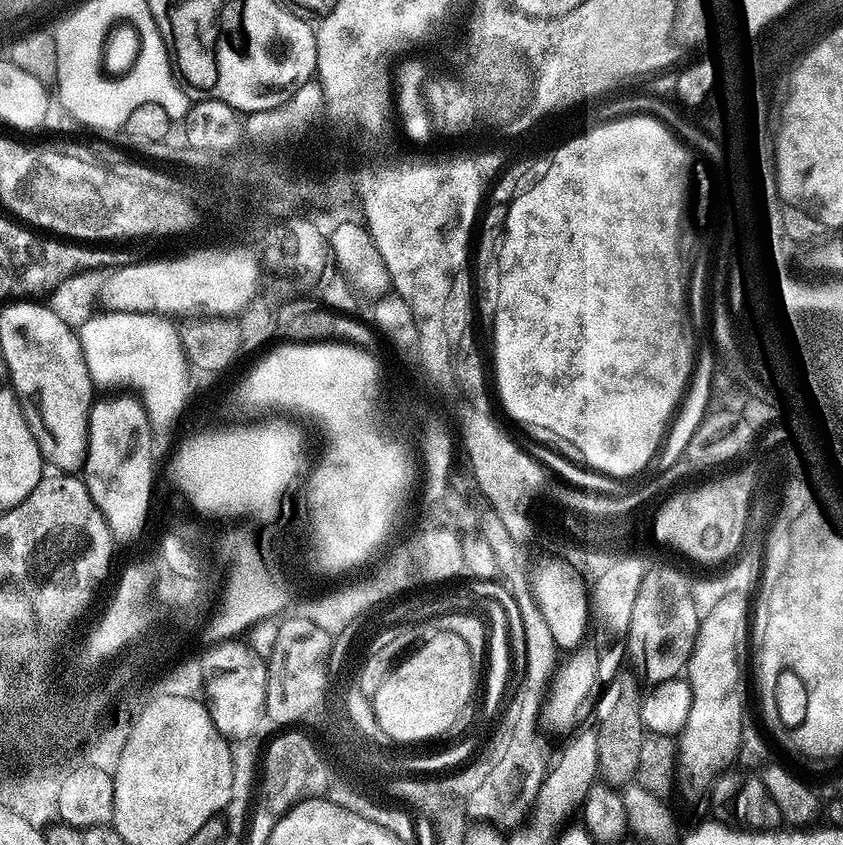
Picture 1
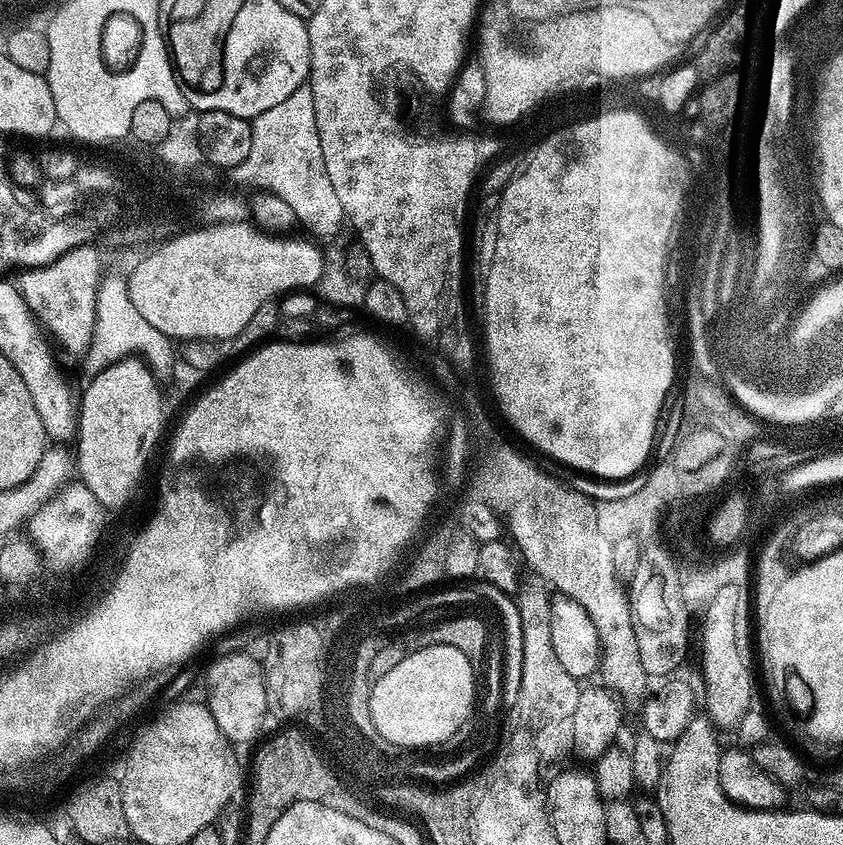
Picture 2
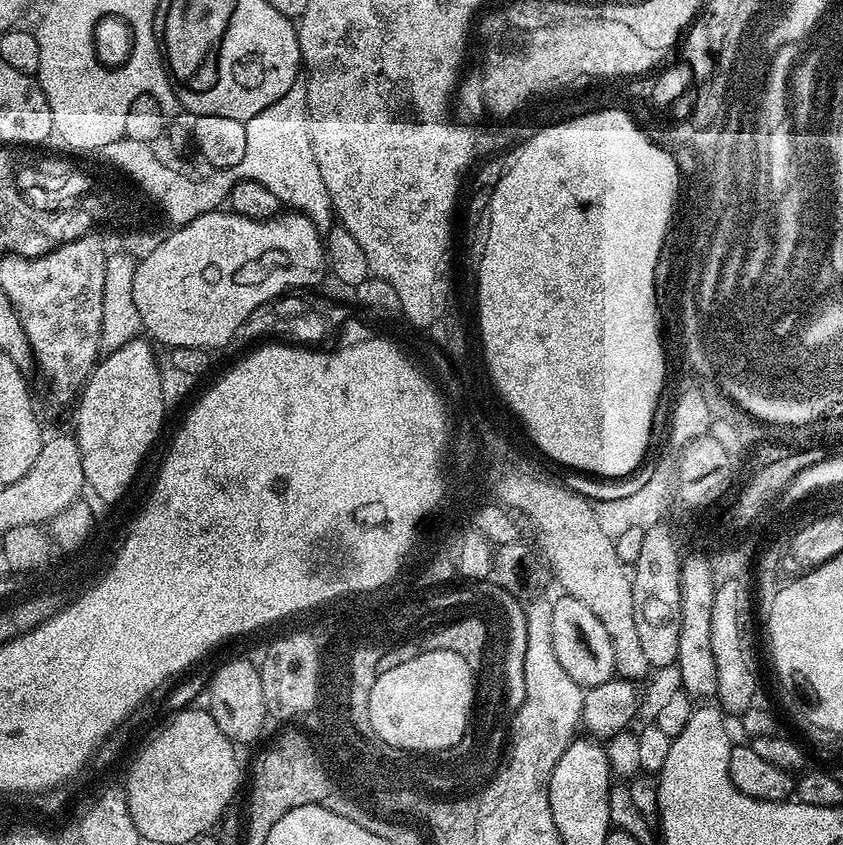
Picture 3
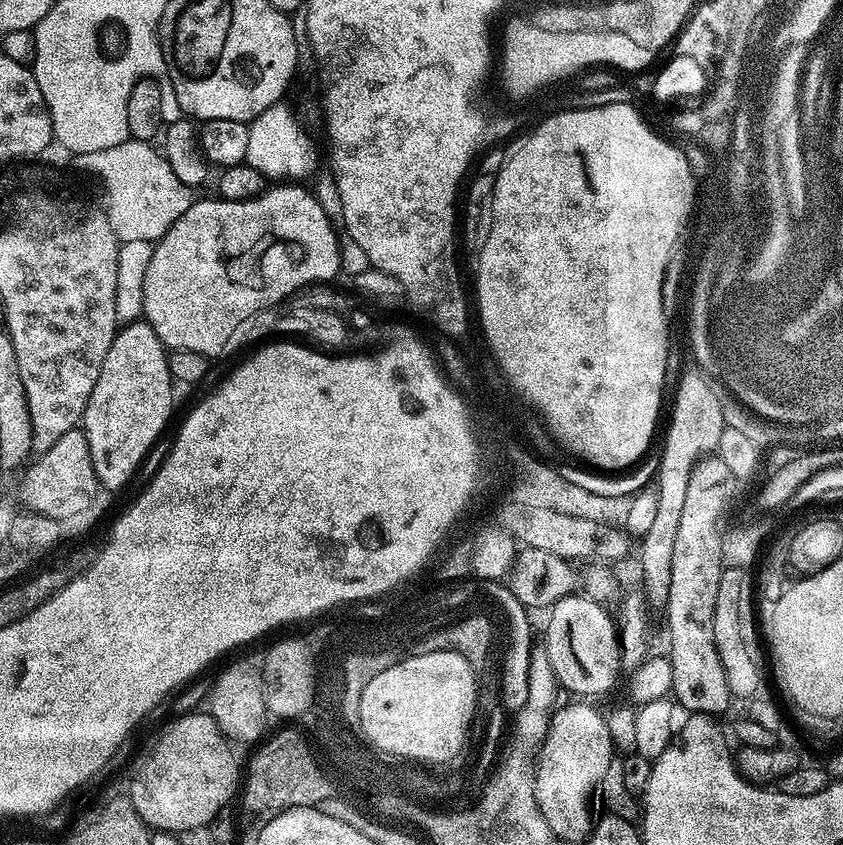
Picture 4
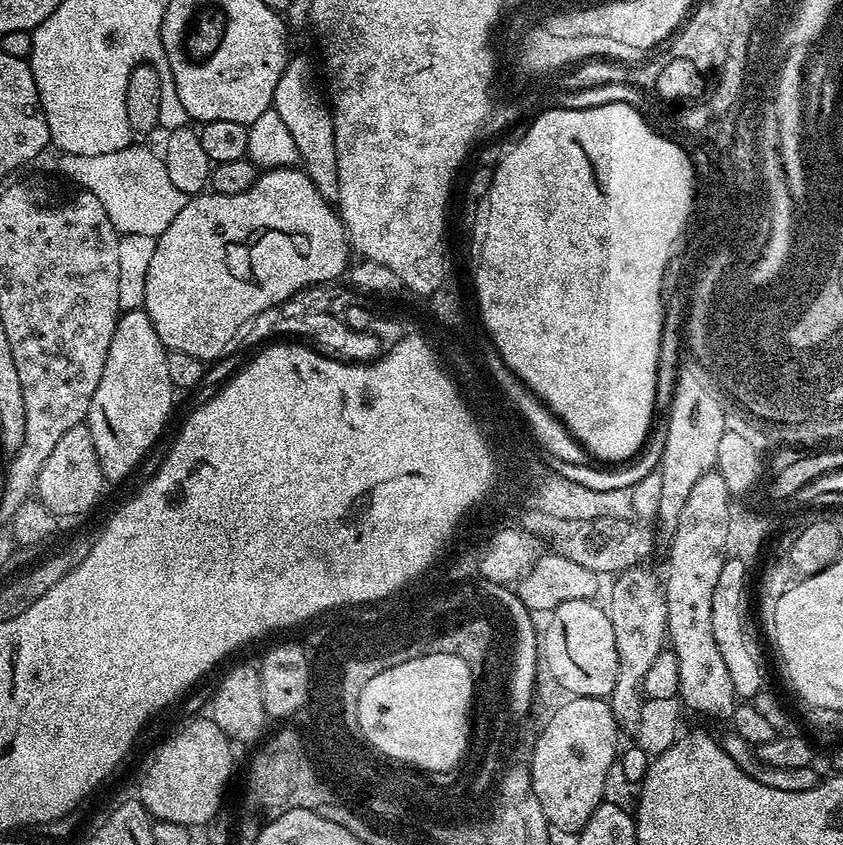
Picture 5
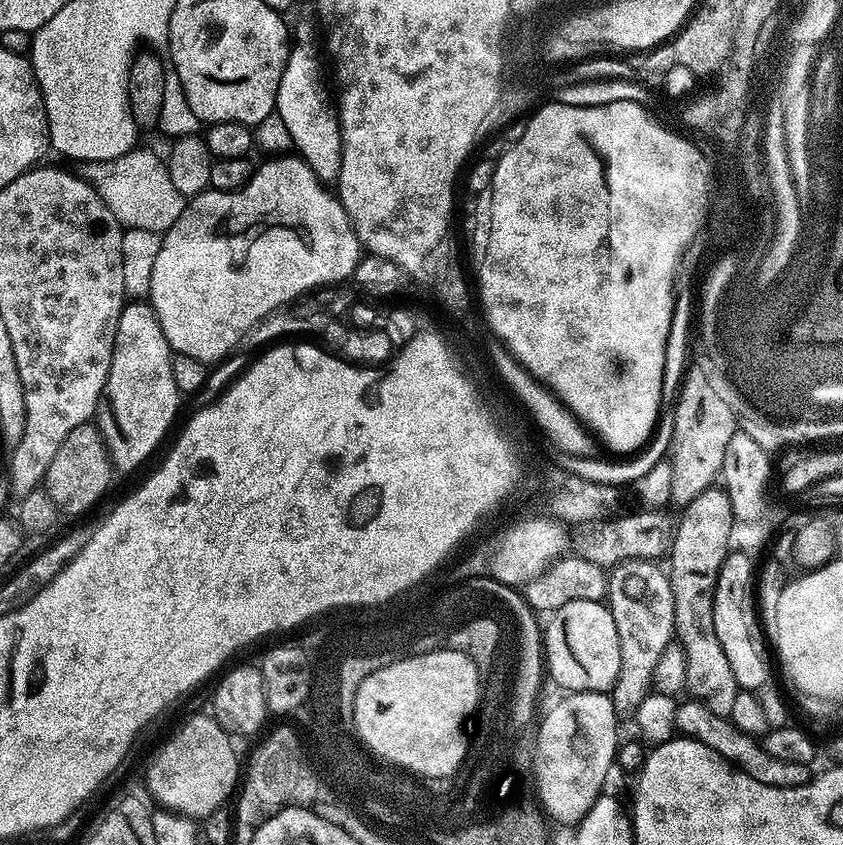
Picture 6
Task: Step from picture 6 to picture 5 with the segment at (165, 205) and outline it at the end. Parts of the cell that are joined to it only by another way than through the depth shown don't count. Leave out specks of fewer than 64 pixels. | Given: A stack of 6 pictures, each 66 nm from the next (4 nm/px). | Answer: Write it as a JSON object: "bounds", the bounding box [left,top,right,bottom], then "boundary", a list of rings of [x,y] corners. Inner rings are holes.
{"bounds":[56,144,188,237],"boundary":[[[131,144],[120,151],[100,155],[57,155],[56,168],[77,187],[89,190],[106,207],[110,222],[120,235],[146,234],[158,237],[182,212],[188,196],[168,177],[163,157],[144,146]]]}

